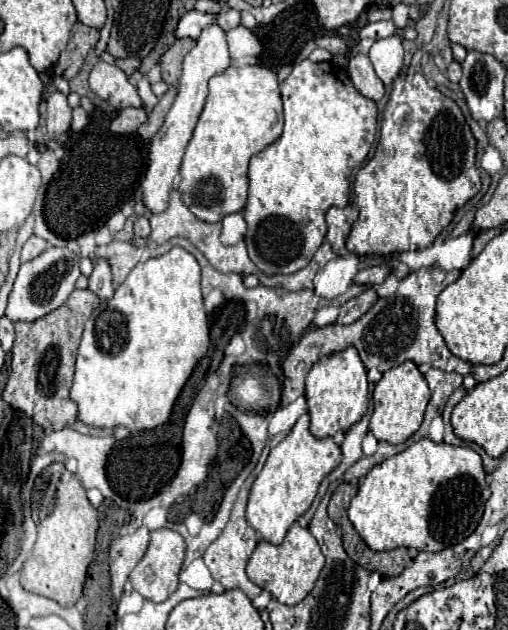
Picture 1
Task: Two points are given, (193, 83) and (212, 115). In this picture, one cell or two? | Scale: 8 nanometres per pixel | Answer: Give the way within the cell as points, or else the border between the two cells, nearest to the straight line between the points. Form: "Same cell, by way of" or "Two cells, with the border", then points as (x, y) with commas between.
Two cells, with the border (176, 186), (186, 147), (190, 143), (190, 139), (192, 139), (194, 129), (198, 124), (198, 119), (208, 96), (210, 79), (221, 75), (232, 65)

